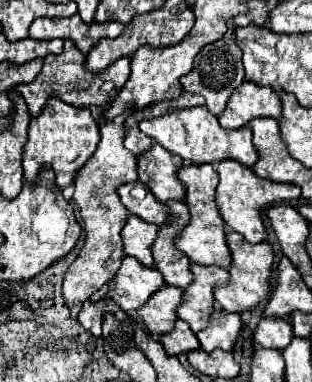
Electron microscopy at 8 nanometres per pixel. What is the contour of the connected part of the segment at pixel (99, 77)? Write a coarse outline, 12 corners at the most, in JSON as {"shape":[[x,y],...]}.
{"shape":[[72,44],[44,58],[32,82],[16,86],[32,116],[56,96],[104,106],[130,76],[130,56],[88,72]]}

